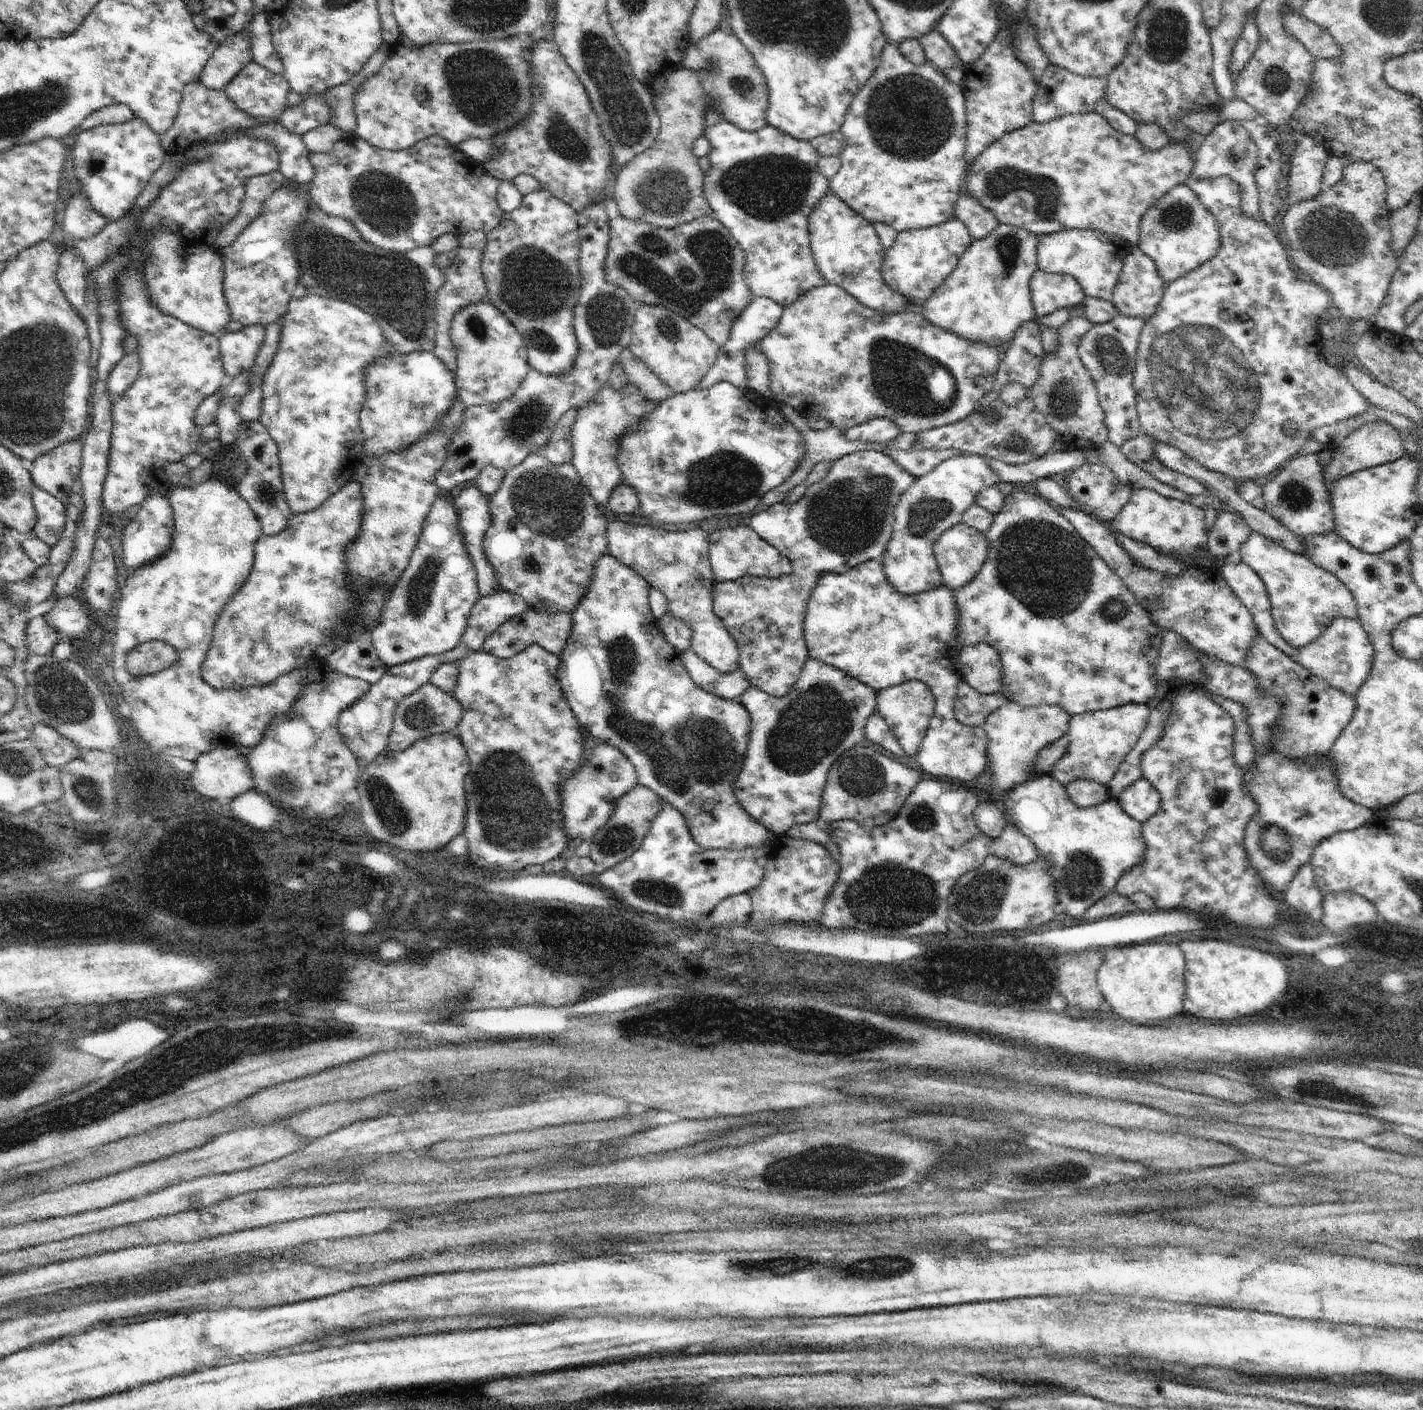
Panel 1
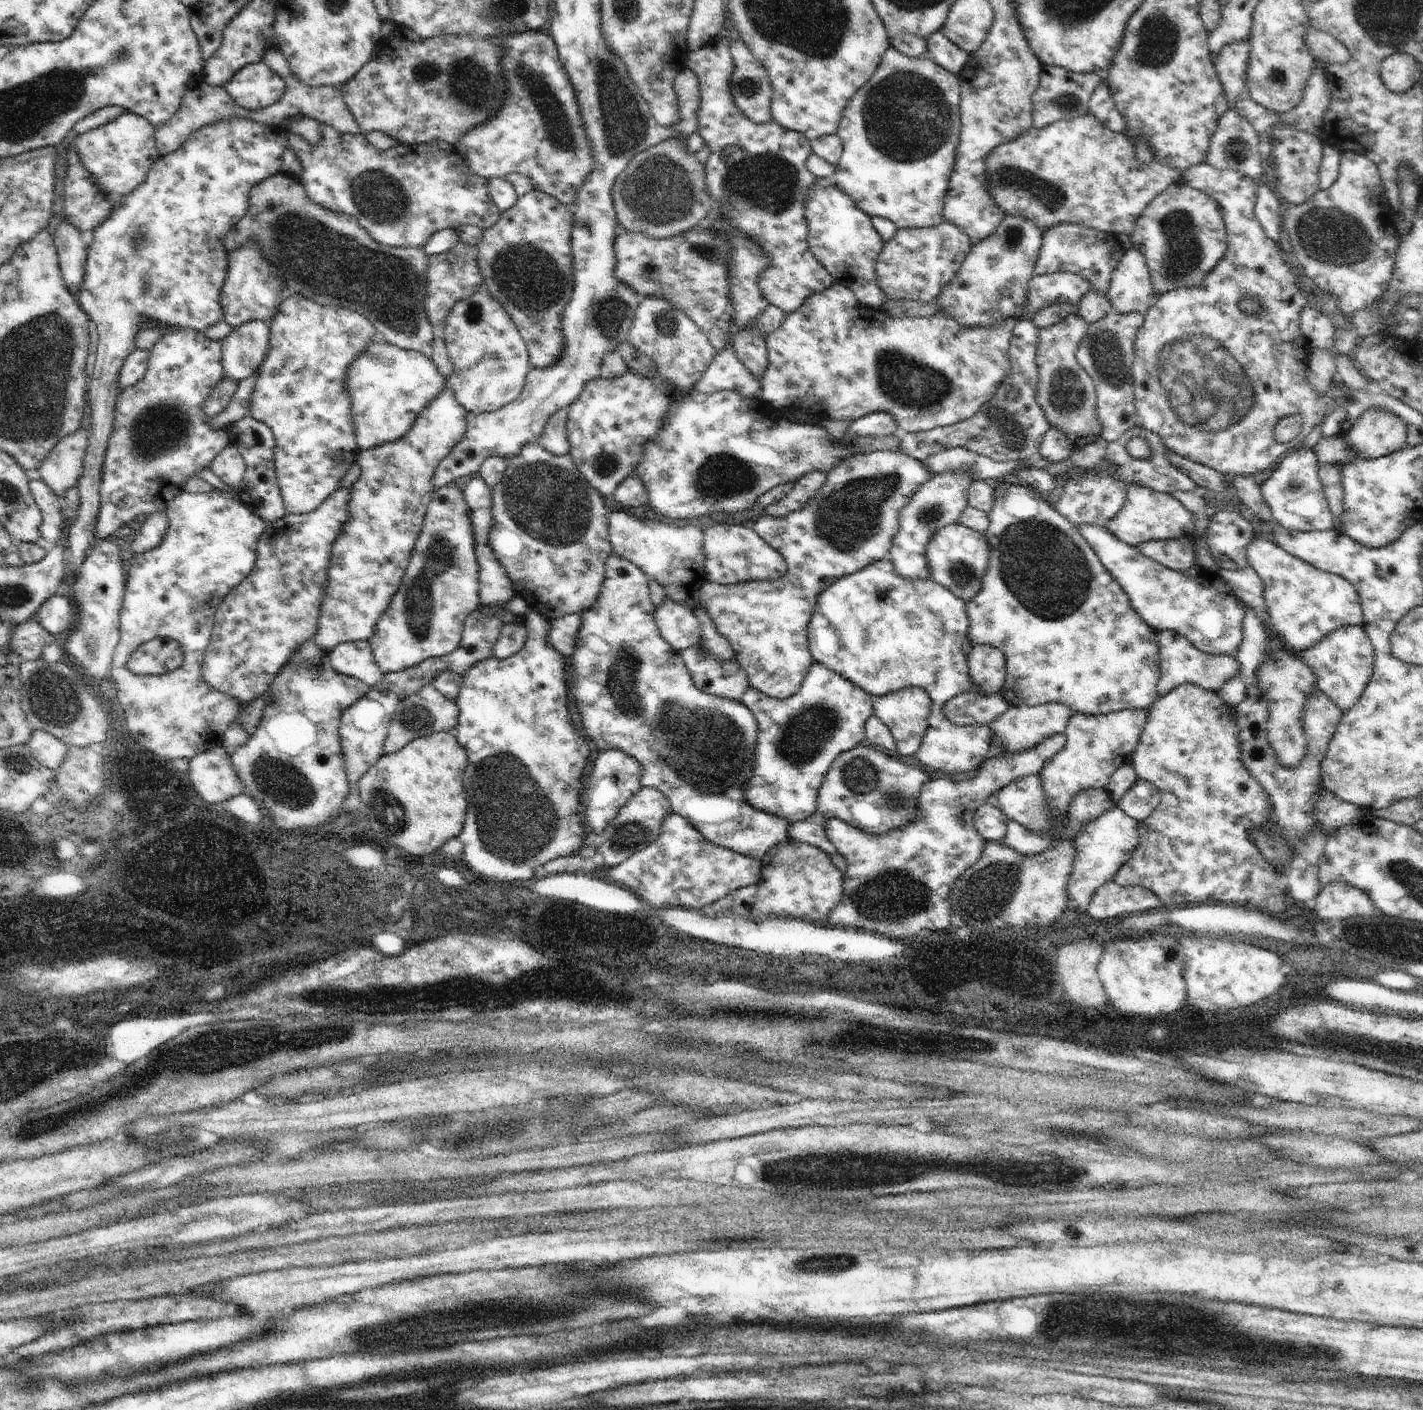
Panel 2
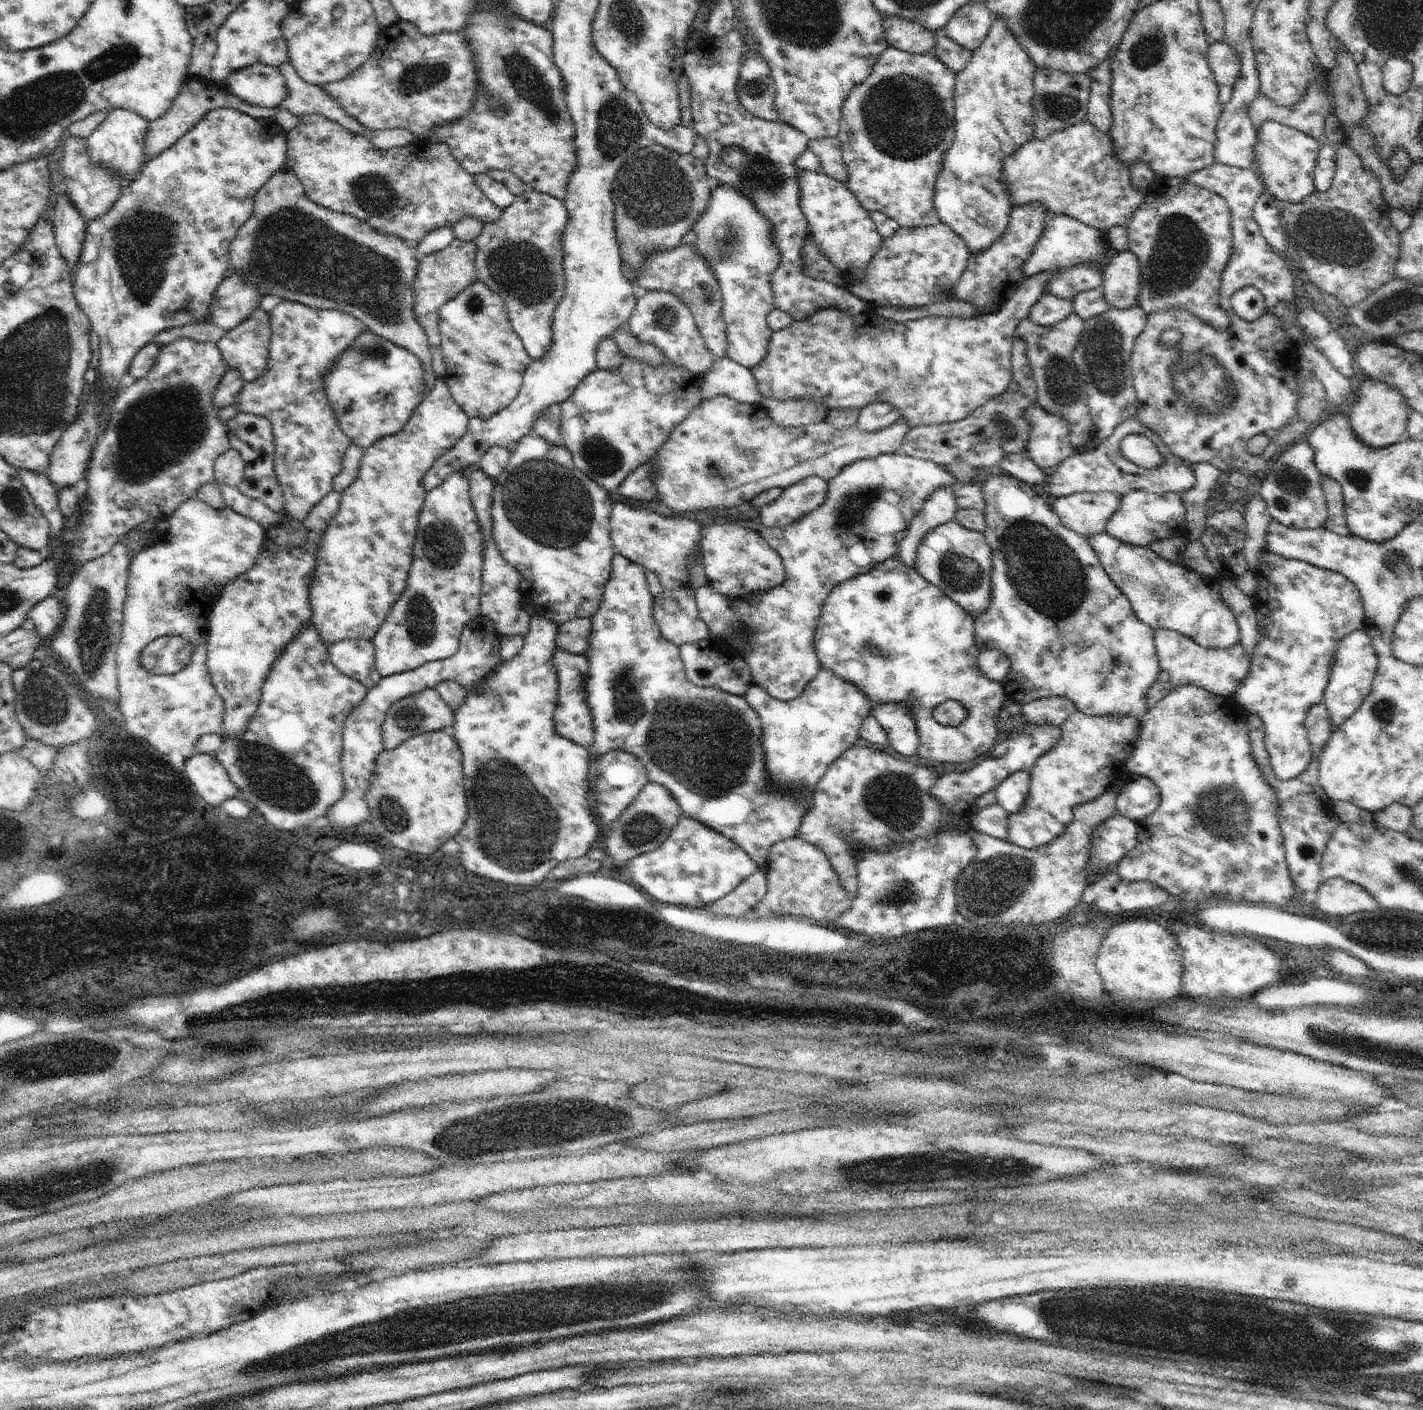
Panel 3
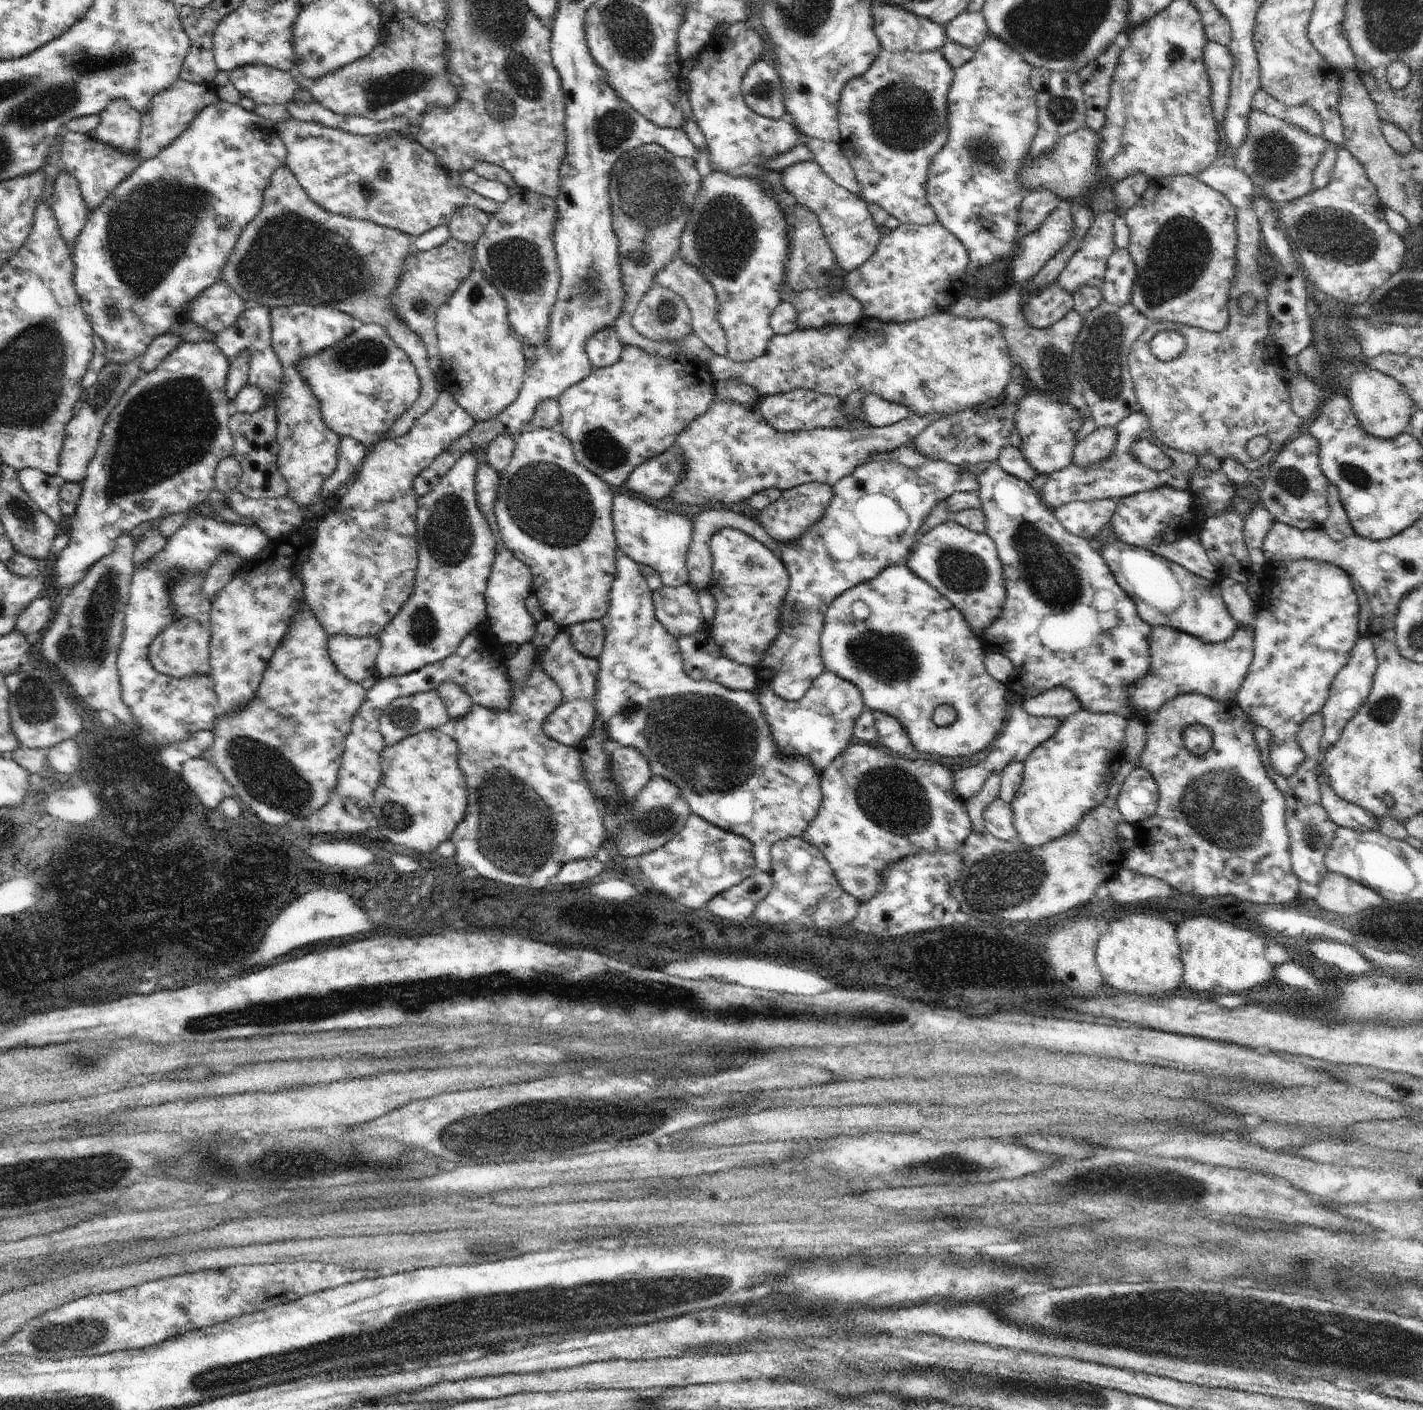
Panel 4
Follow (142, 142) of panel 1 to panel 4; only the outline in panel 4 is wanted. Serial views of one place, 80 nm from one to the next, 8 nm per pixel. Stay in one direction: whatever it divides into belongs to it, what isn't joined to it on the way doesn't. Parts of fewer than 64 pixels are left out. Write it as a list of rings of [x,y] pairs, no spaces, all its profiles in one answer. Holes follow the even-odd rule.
[[[126,99],[111,100],[98,115],[100,122],[94,135],[104,144],[118,147],[125,153],[138,152],[141,112]]]

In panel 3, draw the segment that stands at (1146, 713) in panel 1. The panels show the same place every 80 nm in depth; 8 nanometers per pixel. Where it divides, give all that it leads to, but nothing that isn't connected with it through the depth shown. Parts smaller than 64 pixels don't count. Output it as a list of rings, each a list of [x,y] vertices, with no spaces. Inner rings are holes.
[[[1076,711],[1064,724],[1061,724],[1061,739],[1044,754],[1028,770],[1030,773],[1029,793],[1025,807],[1008,817],[1008,834],[1006,840],[1026,850],[1032,850],[1054,842],[1073,821],[1075,806],[1092,802],[1114,786],[1126,773],[1125,764],[1131,752],[1135,749],[1135,734],[1140,732],[1137,726],[1140,720],[1133,716],[1094,715]]]

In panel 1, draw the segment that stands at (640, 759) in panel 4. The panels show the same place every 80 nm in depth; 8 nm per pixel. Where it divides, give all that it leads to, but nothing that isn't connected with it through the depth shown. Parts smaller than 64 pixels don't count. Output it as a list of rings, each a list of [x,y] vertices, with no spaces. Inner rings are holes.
[[[602,742],[594,747],[591,758],[583,758],[577,772],[561,785],[563,825],[571,842],[591,840],[608,822],[617,802],[637,784],[634,763],[619,748]]]

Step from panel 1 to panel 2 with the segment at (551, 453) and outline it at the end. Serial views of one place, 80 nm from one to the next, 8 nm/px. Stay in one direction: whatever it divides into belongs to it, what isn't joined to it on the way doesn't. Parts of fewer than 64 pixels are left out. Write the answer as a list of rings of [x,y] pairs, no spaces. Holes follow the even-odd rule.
[[[564,407],[550,416],[537,440],[539,445],[556,456],[562,456],[569,452],[570,443],[566,430],[568,411],[568,407]]]

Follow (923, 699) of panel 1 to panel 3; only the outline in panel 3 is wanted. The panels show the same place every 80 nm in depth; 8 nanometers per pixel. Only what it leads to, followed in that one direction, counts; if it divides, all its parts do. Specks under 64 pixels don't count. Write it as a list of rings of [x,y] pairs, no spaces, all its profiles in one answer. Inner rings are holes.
[[[897,703],[873,705],[871,713],[886,731],[888,745],[892,752],[912,756],[917,752],[919,734],[911,711]]]

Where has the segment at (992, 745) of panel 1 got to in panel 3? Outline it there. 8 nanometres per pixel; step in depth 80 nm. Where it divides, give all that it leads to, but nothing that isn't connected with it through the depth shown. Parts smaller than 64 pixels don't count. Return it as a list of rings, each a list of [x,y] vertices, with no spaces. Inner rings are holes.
[[[1053,696],[1022,705],[1021,715],[1027,725],[1056,725],[1060,727],[1077,711],[1076,705],[1063,696]]]

